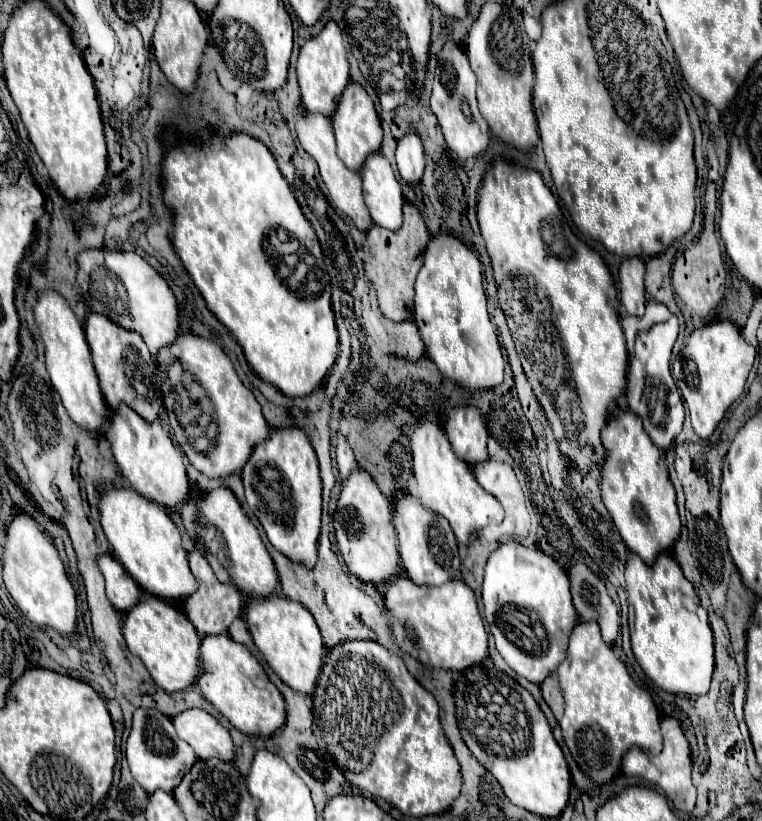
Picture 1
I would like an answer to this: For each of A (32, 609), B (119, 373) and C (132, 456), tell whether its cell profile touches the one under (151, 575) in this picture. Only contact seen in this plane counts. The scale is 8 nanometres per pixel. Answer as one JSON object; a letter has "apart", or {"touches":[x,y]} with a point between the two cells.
{"A":"apart","B":"apart","C":{"touches":[150,500]}}

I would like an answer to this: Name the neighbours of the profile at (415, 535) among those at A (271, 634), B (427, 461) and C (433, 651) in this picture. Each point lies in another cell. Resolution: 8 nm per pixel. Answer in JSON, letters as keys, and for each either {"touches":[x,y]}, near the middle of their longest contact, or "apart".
{"A":"apart","B":{"touches":[442,517]},"C":{"touches":[426,584]}}

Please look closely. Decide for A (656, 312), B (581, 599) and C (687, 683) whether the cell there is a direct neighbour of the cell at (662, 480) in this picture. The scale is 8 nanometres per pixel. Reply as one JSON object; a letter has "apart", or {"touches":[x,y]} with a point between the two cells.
{"A":{"touches":[645,431]},"B":"apart","C":{"touches":[644,560]}}

